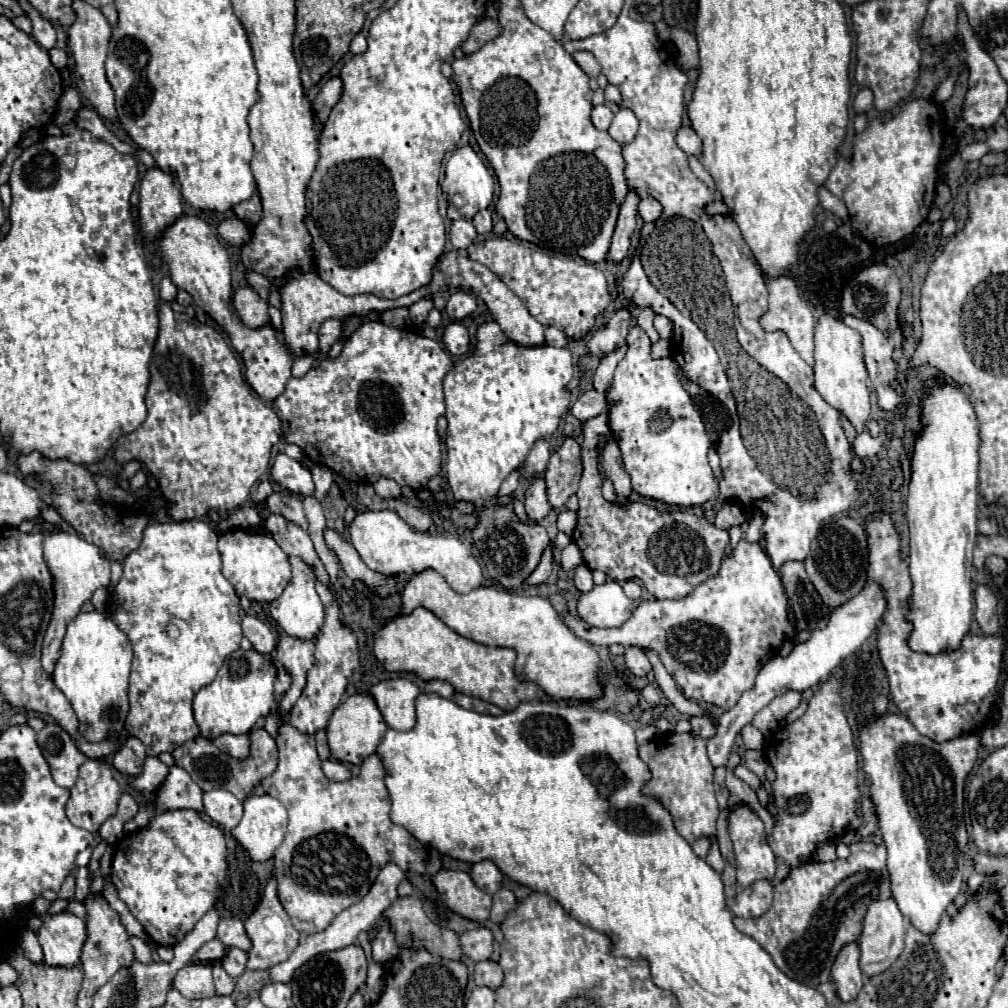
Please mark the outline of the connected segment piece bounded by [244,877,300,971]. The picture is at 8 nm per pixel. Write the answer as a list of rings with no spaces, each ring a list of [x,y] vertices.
[[[274,877],[268,881],[268,885],[264,889],[264,895],[262,895],[262,901],[256,907],[256,911],[244,921],[244,929],[248,933],[248,939],[252,941],[252,949],[246,953],[248,955],[248,965],[246,965],[248,969],[254,969],[254,971],[270,969],[270,967],[286,961],[290,957],[290,953],[296,949],[300,933],[292,927],[290,917],[286,915],[284,907],[278,901],[276,879]]]

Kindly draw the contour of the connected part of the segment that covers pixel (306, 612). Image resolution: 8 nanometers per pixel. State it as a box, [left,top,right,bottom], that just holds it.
[270,557,324,639]

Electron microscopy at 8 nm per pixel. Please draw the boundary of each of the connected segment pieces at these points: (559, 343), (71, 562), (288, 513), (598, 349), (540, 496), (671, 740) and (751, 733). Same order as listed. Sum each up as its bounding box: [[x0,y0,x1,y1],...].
[[544,327,568,347],[42,531,110,675],[266,493,308,529],[588,307,632,359],[526,477,550,521],[638,733,718,843],[740,725,764,749]]

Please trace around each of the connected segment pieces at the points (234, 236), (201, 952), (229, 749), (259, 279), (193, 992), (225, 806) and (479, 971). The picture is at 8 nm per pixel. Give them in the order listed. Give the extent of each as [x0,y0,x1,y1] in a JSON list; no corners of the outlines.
[[218,217,250,245],[196,939,226,961],[212,733,250,759],[244,271,270,303],[174,963,214,999],[204,789,242,831],[474,961,504,991]]

